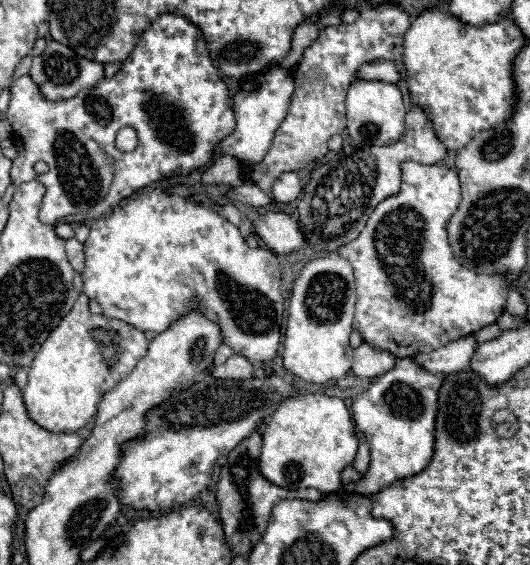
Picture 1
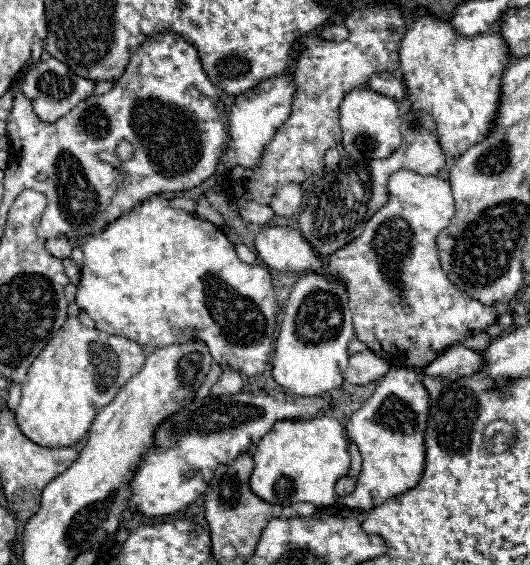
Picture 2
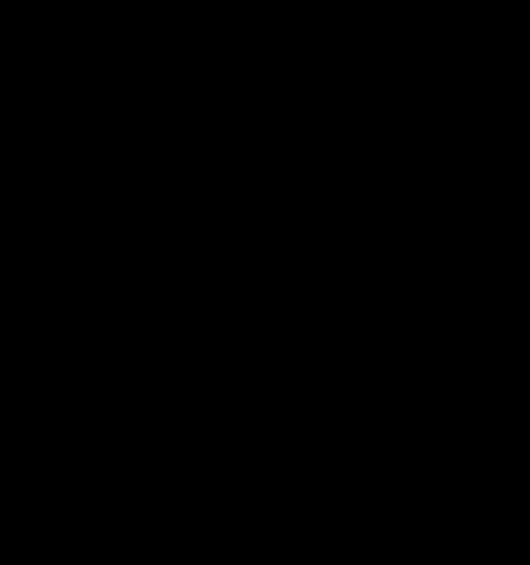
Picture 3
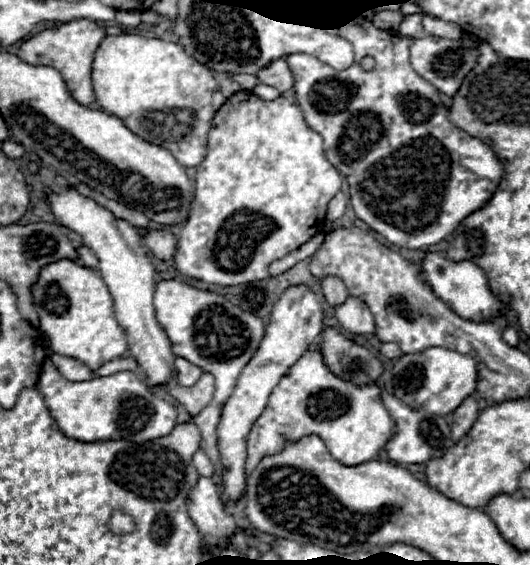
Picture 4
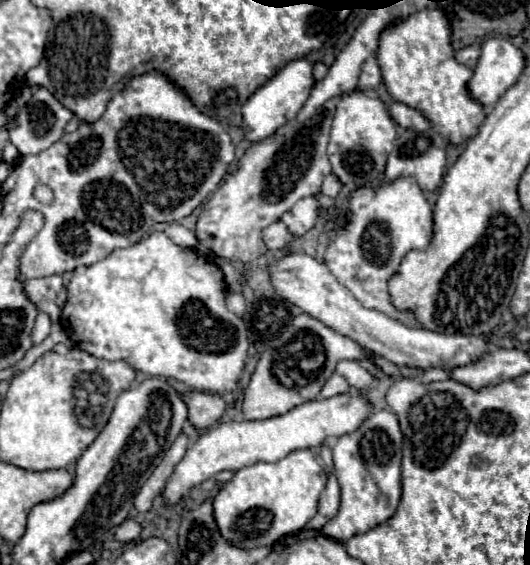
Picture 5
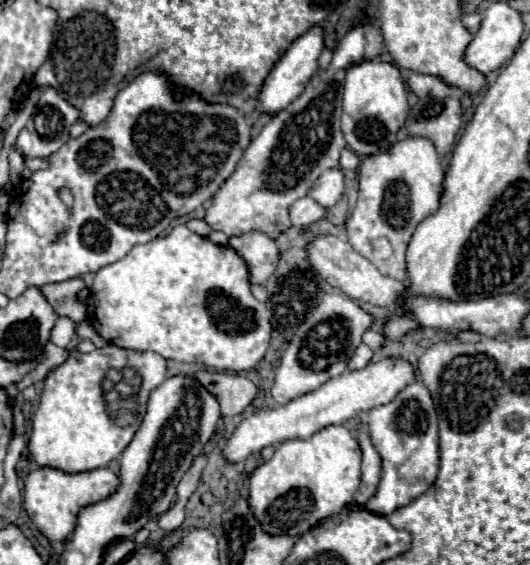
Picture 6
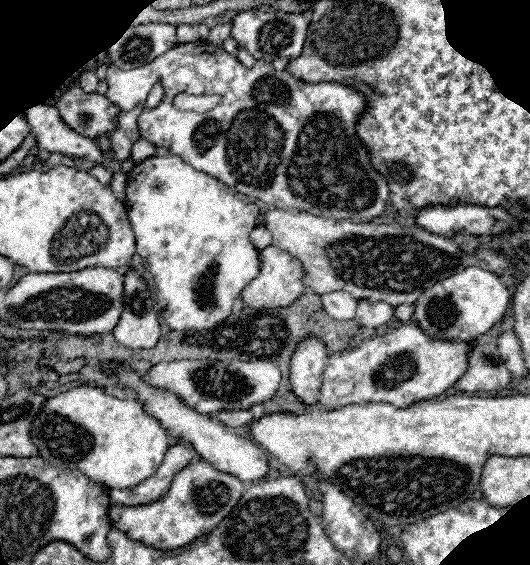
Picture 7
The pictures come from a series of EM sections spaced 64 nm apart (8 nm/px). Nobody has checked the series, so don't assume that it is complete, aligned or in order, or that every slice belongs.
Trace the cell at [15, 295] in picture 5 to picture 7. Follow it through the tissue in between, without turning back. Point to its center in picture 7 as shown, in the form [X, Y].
[93, 116]

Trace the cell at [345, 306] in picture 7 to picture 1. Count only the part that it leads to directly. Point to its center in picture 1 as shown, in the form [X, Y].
[247, 194]

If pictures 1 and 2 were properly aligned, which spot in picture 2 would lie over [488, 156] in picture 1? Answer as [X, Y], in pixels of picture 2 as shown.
[484, 170]

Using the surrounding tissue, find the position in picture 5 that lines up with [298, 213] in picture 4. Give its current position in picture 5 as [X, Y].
[186, 269]

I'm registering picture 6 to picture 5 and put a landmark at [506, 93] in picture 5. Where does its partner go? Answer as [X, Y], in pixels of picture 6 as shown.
[513, 54]

